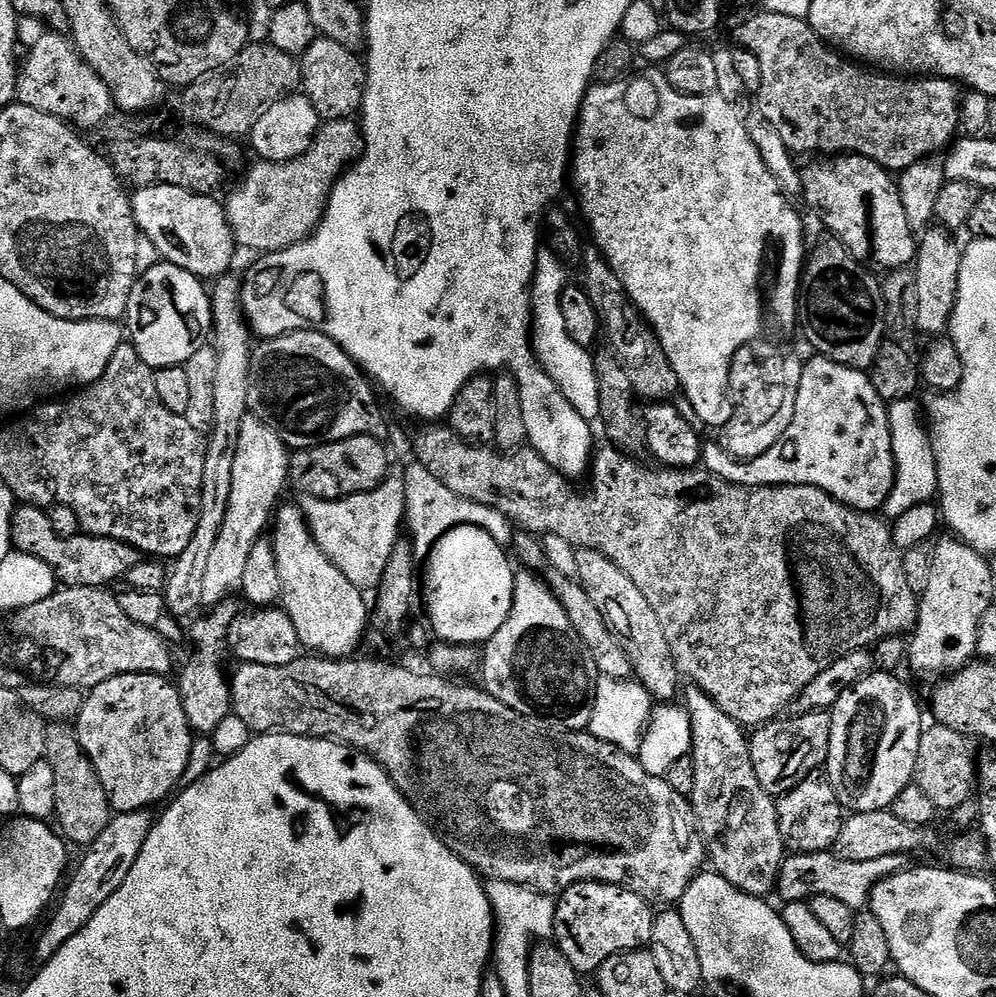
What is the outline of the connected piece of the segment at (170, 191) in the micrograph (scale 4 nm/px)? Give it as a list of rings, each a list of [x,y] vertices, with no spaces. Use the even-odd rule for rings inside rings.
[[[155,184],[149,188],[137,188],[131,193],[132,217],[136,219],[137,229],[142,233],[143,239],[148,240],[156,248],[157,257],[161,261],[178,266],[190,274],[200,277],[201,281],[208,282],[219,278],[229,271],[232,259],[238,253],[238,245],[233,239],[232,228],[228,225],[225,207],[216,201],[212,194],[201,194],[182,190],[178,186]]]

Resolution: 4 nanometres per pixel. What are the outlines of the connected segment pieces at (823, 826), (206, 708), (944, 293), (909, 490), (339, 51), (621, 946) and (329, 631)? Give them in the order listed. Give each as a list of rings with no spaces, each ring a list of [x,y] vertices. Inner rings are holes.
[[[809,778],[794,790],[779,797],[776,805],[778,830],[785,849],[792,854],[827,852],[835,845],[846,819],[846,809],[840,805],[832,785],[824,778]]]
[[[232,598],[220,601],[211,609],[210,616],[201,615],[201,620],[192,628],[192,644],[196,647],[196,653],[193,654],[192,661],[180,672],[178,691],[182,710],[188,719],[188,727],[196,734],[212,733],[218,722],[222,722],[222,718],[233,715],[232,692],[226,672],[224,676],[224,668],[220,663],[223,662],[224,656],[226,657],[230,622],[234,622],[234,618],[242,611],[241,605],[236,605],[234,601]]]
[[[932,226],[919,237],[916,245],[914,261],[916,280],[911,281],[913,300],[916,305],[913,306],[912,320],[917,330],[925,332],[928,336],[939,337],[949,331],[952,311],[956,305],[962,252],[959,247],[956,249],[952,245],[952,240],[947,235],[951,236],[943,227]]]
[[[909,398],[887,405],[888,430],[892,443],[892,454],[896,463],[896,481],[882,509],[883,515],[889,521],[894,521],[902,514],[906,514],[906,510],[914,510],[914,506],[929,503],[938,492],[936,487],[938,474],[936,473],[936,459],[930,432],[922,419],[921,405],[919,408],[915,402],[915,399]],[[920,416],[922,421],[920,421]]]
[[[317,38],[299,57],[300,84],[303,95],[318,110],[321,121],[347,120],[359,109],[364,99],[366,68],[351,48],[333,40]]]
[[[585,882],[563,889],[556,900],[556,913],[552,923],[552,936],[555,947],[581,974],[595,974],[606,961],[623,952],[634,952],[643,949],[652,939],[652,922],[654,912],[651,912],[649,901],[643,900],[638,894],[620,888],[616,884],[597,884]]]
[[[281,507],[279,511],[275,513],[274,516],[274,528],[276,524],[276,533],[273,536],[270,536],[270,543],[274,554],[276,555],[276,562],[278,564],[278,578],[282,582],[282,590],[280,591],[282,597],[282,607],[285,612],[287,612],[290,622],[294,624],[294,630],[298,630],[298,638],[300,639],[301,645],[305,649],[313,648],[313,653],[319,654],[324,658],[348,658],[353,655],[352,652],[360,644],[360,639],[364,636],[364,627],[367,629],[370,624],[370,604],[367,600],[364,601],[365,593],[361,589],[355,588],[353,584],[342,574],[342,570],[338,570],[338,566],[334,566],[331,560],[328,559],[328,556],[320,547],[316,545],[316,541],[312,539],[312,530],[308,527],[308,521],[306,519],[305,513],[300,512],[296,508],[284,508]]]

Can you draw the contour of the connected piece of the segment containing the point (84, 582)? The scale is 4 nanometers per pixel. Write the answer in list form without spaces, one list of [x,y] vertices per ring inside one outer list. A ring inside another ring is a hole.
[[[17,507],[12,513],[12,547],[15,551],[46,562],[61,585],[70,588],[90,586],[104,590],[109,587],[111,580],[119,576],[121,579],[137,563],[137,553],[128,544],[83,534],[68,536],[63,540],[58,533],[52,532],[52,520],[48,515],[42,508]]]

